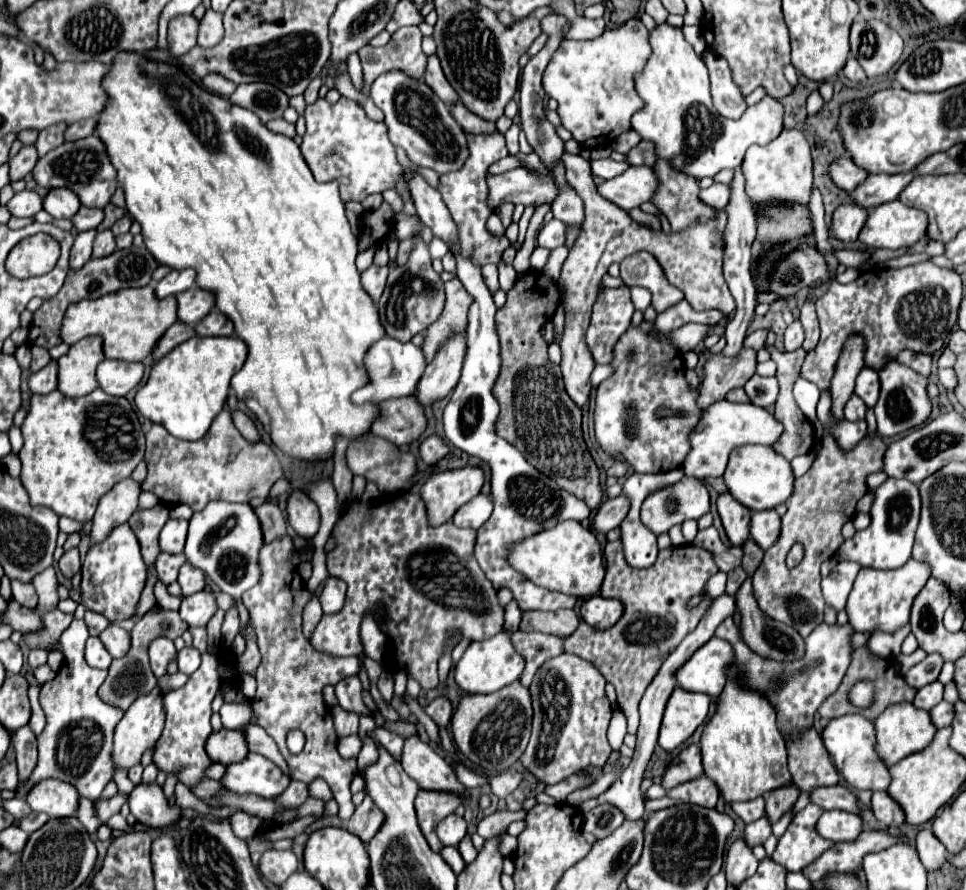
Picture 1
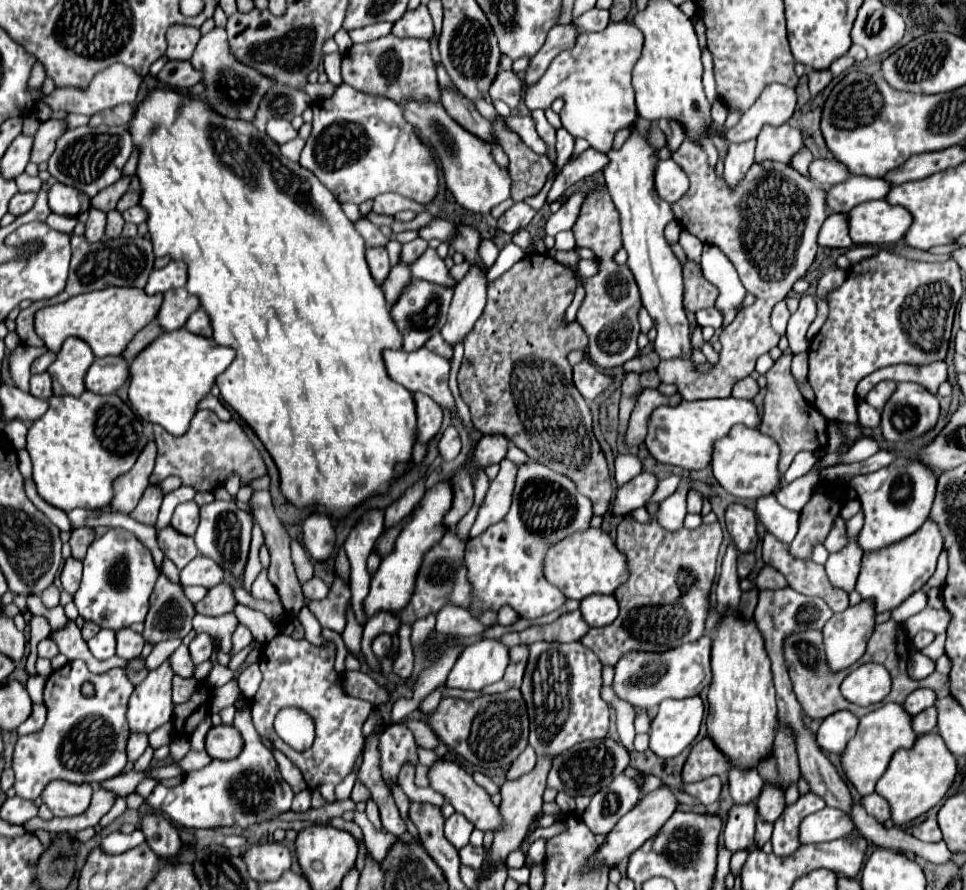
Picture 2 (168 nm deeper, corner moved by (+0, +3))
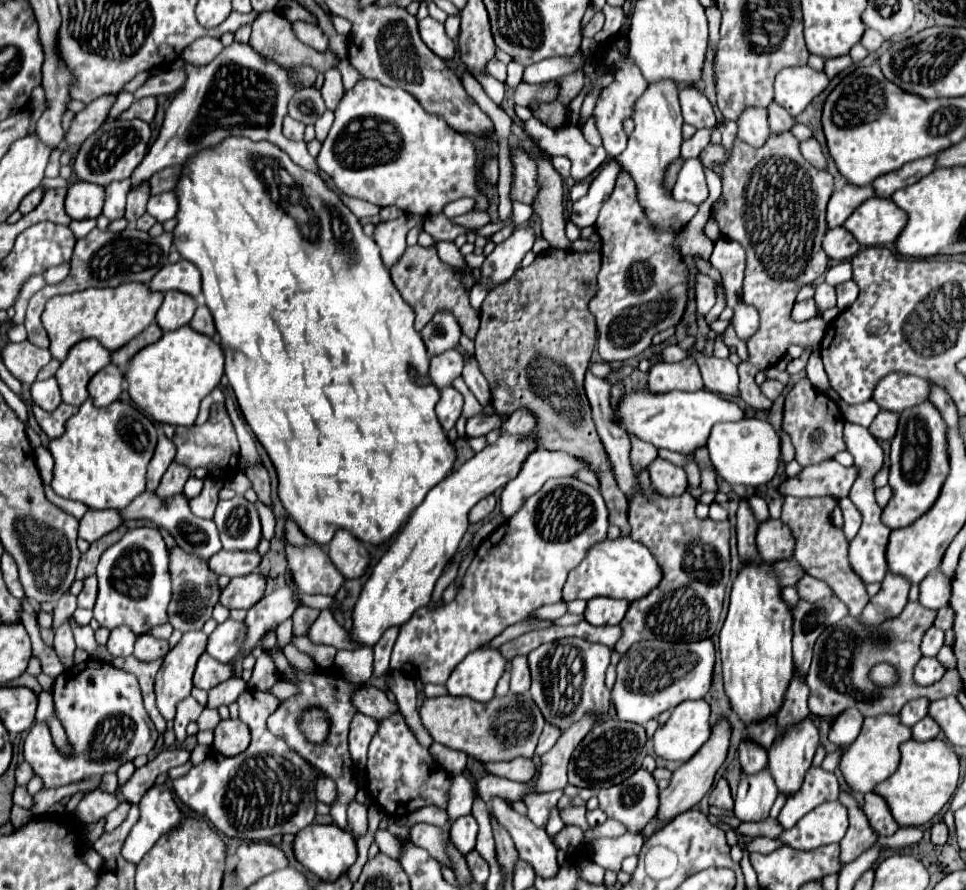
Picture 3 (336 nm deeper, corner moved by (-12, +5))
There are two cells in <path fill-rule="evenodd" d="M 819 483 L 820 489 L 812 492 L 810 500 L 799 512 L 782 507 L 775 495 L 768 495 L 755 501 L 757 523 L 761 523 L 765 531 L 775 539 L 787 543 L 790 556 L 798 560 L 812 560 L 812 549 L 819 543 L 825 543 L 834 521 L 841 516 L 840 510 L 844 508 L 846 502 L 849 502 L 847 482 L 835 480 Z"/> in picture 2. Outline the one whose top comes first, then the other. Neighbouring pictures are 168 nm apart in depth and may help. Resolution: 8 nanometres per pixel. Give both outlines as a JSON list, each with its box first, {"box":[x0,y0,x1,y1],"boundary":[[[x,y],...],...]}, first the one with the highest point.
[{"box":[788,482,849,560],"boundary":[[[819,482],[820,489],[812,492],[810,500],[799,511],[799,527],[794,540],[788,544],[790,556],[798,560],[812,560],[815,545],[825,543],[840,510],[849,502],[847,482]]]},{"box":[754,495,799,544],"boundary":[[[775,495],[757,499],[754,510],[757,523],[761,523],[767,533],[782,543],[790,544],[794,540],[799,527],[799,512],[782,507]]]}]

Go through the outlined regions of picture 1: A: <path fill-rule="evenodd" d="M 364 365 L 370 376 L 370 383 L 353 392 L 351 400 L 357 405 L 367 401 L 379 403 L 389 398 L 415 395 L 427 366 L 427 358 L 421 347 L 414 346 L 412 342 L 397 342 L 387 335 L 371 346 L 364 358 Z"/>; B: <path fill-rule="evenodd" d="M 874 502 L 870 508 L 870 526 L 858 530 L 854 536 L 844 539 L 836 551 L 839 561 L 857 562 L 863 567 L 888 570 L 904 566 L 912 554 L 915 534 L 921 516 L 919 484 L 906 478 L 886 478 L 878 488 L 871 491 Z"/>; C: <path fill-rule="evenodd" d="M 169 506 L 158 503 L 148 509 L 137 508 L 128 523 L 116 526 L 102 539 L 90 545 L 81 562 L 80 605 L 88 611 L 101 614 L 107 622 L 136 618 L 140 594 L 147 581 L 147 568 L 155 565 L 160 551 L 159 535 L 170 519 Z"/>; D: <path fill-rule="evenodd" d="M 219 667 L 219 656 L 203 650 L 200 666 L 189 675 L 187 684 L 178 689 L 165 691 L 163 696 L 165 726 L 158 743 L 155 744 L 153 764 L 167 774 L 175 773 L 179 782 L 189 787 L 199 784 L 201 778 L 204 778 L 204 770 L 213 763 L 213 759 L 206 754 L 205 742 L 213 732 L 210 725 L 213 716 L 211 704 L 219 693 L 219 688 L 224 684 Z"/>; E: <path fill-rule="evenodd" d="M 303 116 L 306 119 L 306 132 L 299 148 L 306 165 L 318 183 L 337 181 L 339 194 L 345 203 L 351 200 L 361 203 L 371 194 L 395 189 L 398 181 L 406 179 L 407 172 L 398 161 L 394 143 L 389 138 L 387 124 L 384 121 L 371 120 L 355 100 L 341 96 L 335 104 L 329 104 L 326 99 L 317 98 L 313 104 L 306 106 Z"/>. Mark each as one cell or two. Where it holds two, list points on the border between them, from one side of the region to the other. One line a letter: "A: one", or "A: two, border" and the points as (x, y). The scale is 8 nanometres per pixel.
A: one
B: one
C: two, border (128, 523), (129, 528), (137, 539), (141, 556), (147, 567)
D: one
E: one

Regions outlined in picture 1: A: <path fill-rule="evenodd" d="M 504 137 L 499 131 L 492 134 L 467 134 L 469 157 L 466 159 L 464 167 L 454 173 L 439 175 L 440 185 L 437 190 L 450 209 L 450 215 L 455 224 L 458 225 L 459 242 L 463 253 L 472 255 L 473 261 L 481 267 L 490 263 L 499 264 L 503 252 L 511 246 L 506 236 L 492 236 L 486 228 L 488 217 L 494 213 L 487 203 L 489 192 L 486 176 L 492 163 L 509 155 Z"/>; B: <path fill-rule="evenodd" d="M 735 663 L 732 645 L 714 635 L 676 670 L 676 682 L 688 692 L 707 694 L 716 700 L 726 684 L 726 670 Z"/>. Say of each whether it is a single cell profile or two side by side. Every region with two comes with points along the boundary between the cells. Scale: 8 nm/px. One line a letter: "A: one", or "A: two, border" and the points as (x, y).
A: one
B: one

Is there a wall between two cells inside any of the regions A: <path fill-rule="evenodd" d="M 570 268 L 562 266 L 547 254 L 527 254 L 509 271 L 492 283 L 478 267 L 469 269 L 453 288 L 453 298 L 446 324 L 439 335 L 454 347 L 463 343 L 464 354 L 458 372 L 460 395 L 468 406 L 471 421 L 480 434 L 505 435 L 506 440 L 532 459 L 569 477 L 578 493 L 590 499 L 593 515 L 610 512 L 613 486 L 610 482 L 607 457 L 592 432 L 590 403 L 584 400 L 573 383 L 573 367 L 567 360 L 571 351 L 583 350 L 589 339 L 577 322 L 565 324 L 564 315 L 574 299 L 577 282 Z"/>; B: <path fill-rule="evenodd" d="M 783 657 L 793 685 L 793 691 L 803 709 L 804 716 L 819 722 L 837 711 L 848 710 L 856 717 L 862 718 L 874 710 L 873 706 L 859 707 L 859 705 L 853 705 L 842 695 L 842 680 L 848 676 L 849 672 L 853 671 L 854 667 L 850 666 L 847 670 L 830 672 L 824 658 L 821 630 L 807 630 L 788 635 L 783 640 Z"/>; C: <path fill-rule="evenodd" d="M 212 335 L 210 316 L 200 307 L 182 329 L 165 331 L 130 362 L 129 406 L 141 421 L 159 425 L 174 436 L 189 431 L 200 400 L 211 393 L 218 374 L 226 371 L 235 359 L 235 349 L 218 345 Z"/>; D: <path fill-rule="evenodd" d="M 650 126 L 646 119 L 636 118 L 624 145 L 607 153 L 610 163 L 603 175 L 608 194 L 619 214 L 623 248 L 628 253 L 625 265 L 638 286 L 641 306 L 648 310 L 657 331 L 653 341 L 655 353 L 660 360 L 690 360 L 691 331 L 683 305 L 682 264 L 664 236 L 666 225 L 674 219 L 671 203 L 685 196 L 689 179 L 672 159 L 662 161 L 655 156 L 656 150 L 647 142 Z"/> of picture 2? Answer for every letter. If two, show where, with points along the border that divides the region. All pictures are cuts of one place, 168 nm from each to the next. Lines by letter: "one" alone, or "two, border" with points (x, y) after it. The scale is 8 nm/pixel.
A: two, border (489, 283), (486, 287), (486, 300), (483, 309), (473, 327), (463, 339), (463, 343)
B: one
C: two, border (183, 327), (196, 334), (211, 338)
D: two, border (658, 159), (654, 167), (653, 186), (656, 193), (670, 203)

